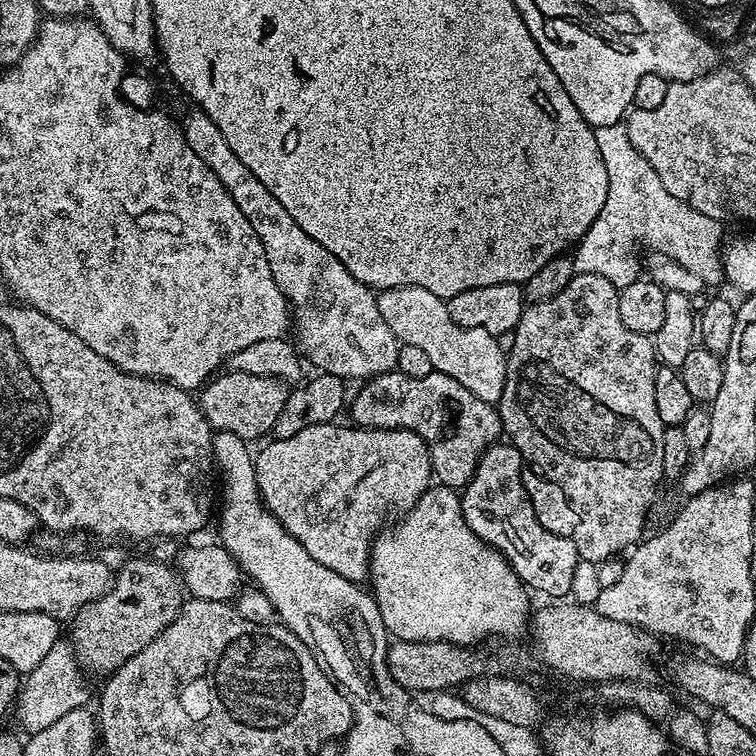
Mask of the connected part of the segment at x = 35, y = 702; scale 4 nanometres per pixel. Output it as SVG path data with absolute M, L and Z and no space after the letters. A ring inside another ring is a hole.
M61 638L56 645L38 662L38 666L23 677L18 699L14 704L14 713L25 728L25 733L31 734L38 730L46 730L53 722L58 722L62 714L70 714L70 710L85 707L88 700L89 677L82 671L76 660L76 652L67 639Z

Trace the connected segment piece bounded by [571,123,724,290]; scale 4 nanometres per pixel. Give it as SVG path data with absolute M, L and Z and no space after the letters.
M621 123L614 126L595 129L598 138L598 150L602 151L602 160L606 165L607 196L606 203L602 206L598 216L591 223L590 229L583 235L572 252L572 261L576 273L599 274L610 280L618 290L625 288L630 283L640 278L640 246L646 246L665 259L676 261L680 266L697 274L705 285L723 283L723 257L724 241L723 223L706 214L694 210L689 203L682 202L680 198L670 194L658 177L658 172L650 166L650 162L629 140L628 129Z

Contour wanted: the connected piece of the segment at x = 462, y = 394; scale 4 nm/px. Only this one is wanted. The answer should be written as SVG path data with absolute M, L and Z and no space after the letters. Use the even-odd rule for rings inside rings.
M428 370L425 376L407 376L400 371L383 372L359 385L360 393L350 400L351 423L362 428L401 428L418 434L430 450L435 483L453 490L464 489L484 451L501 439L504 424L499 411L446 374Z

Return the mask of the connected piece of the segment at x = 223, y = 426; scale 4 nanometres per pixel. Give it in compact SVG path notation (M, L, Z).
M228 370L213 377L202 389L198 403L215 431L237 434L246 442L269 435L290 391L285 380Z

